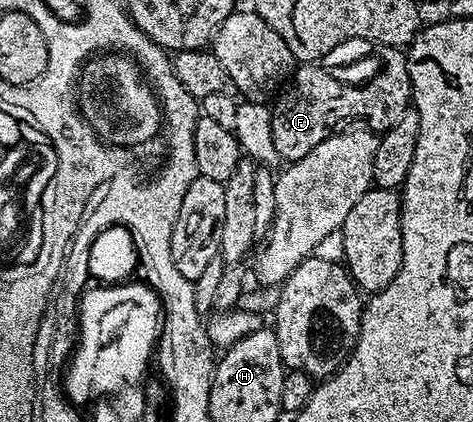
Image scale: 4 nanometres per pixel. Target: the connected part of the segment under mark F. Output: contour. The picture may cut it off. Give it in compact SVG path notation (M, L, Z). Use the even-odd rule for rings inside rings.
M382 47L379 52L380 68L373 78L363 84L351 85L336 81L332 77L330 69L322 66L317 62L305 62L300 65L288 77L285 89L276 96L272 101L272 118L271 118L271 142L274 143L275 150L278 152L280 159L285 162L292 162L303 158L315 149L319 143L334 134L335 129L344 120L358 120L358 125L364 126L373 132L380 134L387 131L411 106L413 99L413 87L409 77L409 62L406 53L400 48Z

